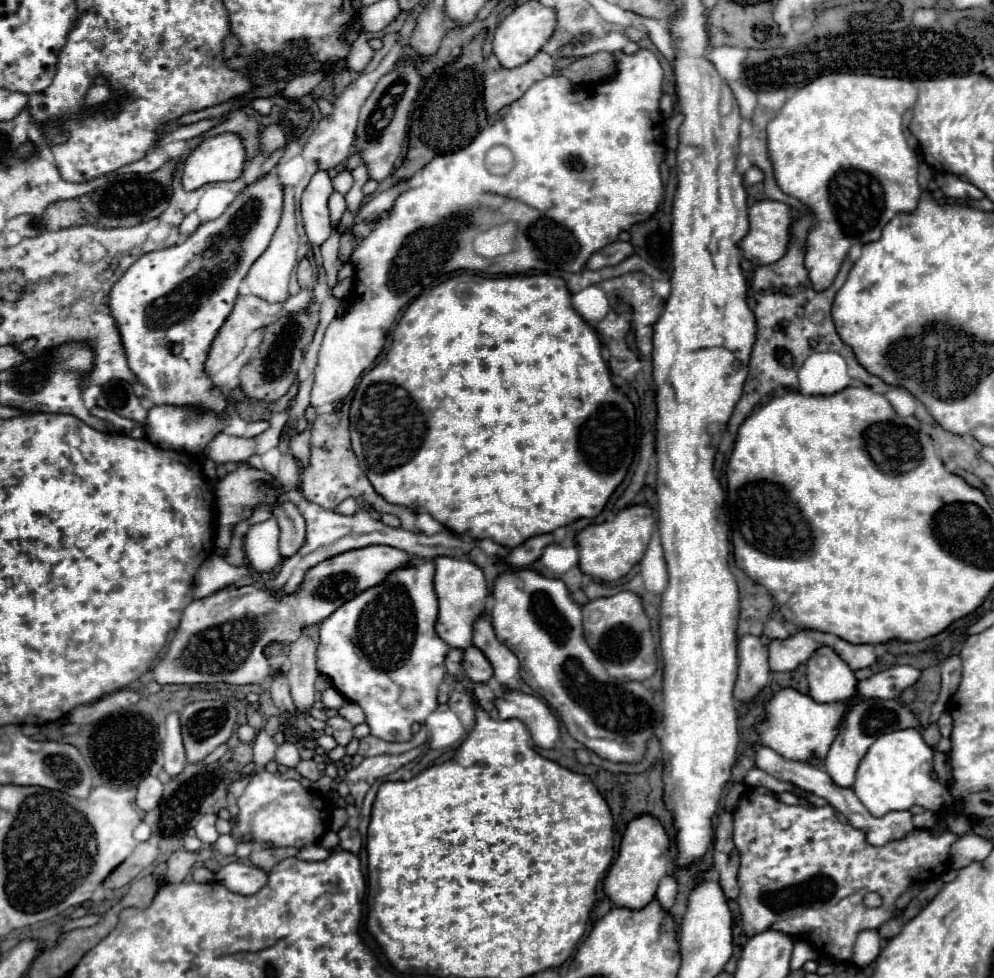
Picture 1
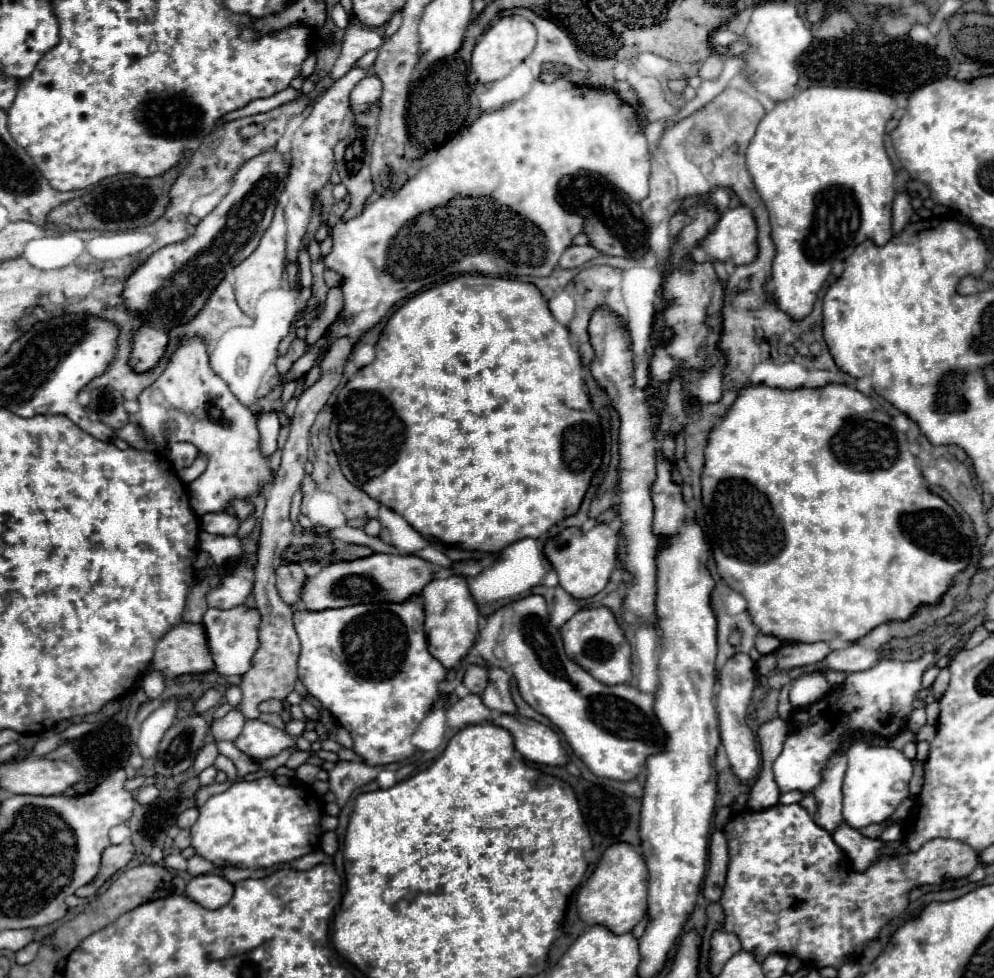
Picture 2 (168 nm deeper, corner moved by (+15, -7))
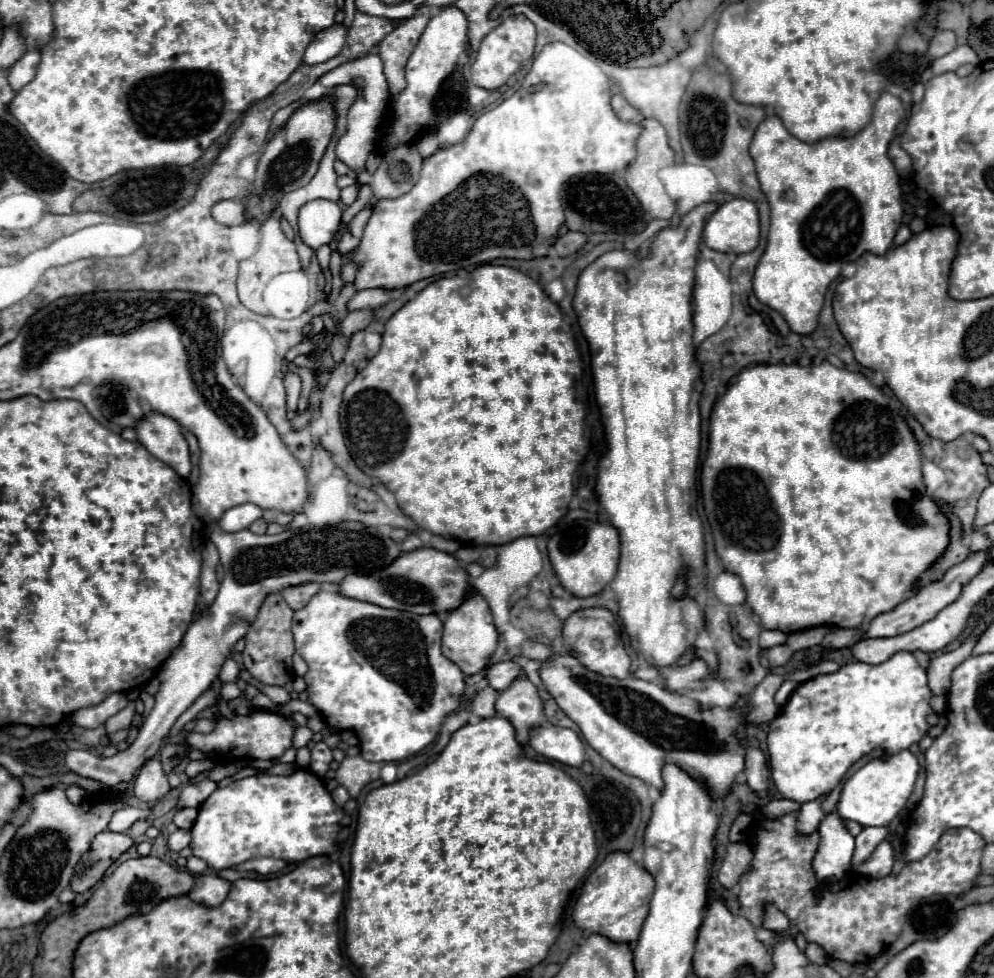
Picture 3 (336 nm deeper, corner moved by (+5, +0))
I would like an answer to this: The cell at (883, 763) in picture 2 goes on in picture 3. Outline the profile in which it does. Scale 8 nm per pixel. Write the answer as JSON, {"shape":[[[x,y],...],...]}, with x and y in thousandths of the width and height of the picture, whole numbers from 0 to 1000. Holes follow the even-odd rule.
{"shape":[[[913,766],[903,768],[899,772],[875,776],[861,790],[857,790],[857,794],[851,797],[845,819],[841,823],[845,835],[863,839],[869,846],[895,844],[911,827],[911,819],[918,813],[924,788],[926,788],[924,776]]]}

